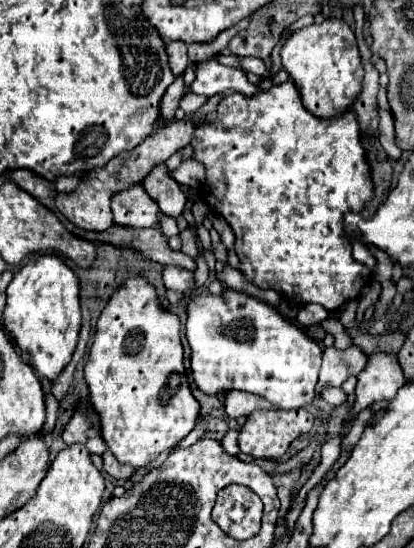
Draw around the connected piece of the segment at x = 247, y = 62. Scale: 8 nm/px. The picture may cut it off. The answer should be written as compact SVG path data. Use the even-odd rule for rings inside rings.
M241 57L241 59L239 59L239 65L241 65L241 69L247 71L247 73L251 71L251 73L255 73L255 75L259 75L259 77L267 75L267 65L265 65L263 59L257 59L257 57Z

